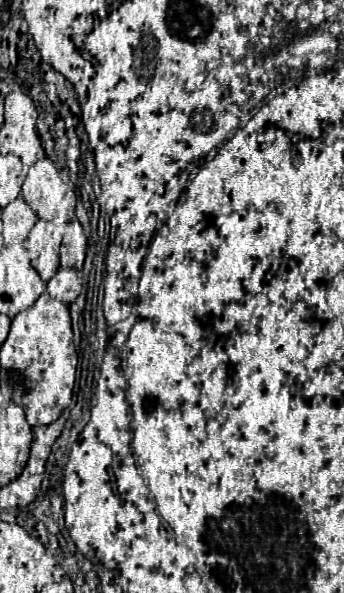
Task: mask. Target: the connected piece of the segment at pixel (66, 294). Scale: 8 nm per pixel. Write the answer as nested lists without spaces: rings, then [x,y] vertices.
[[[58,268],[46,282],[46,294],[70,304],[82,290],[78,272],[74,268]]]

